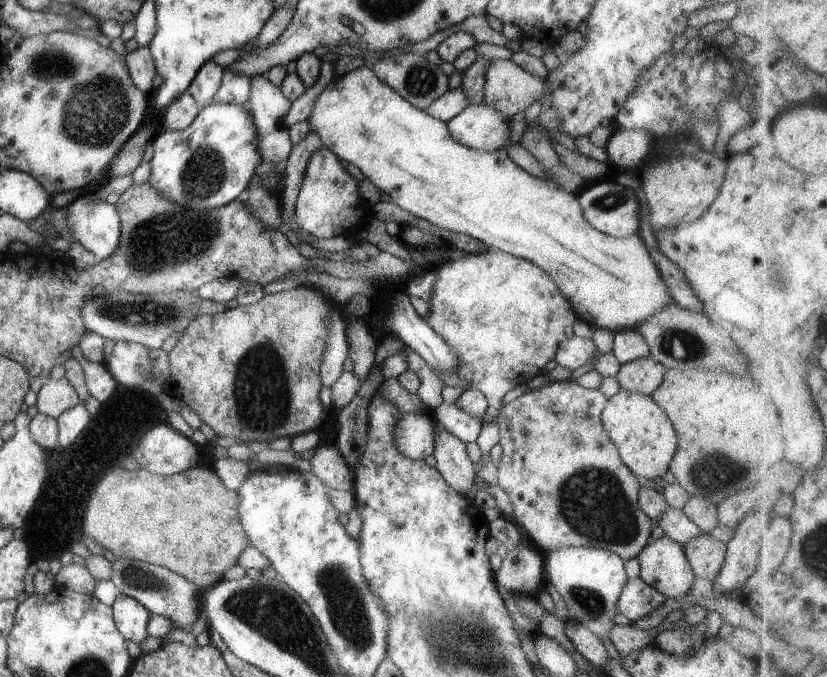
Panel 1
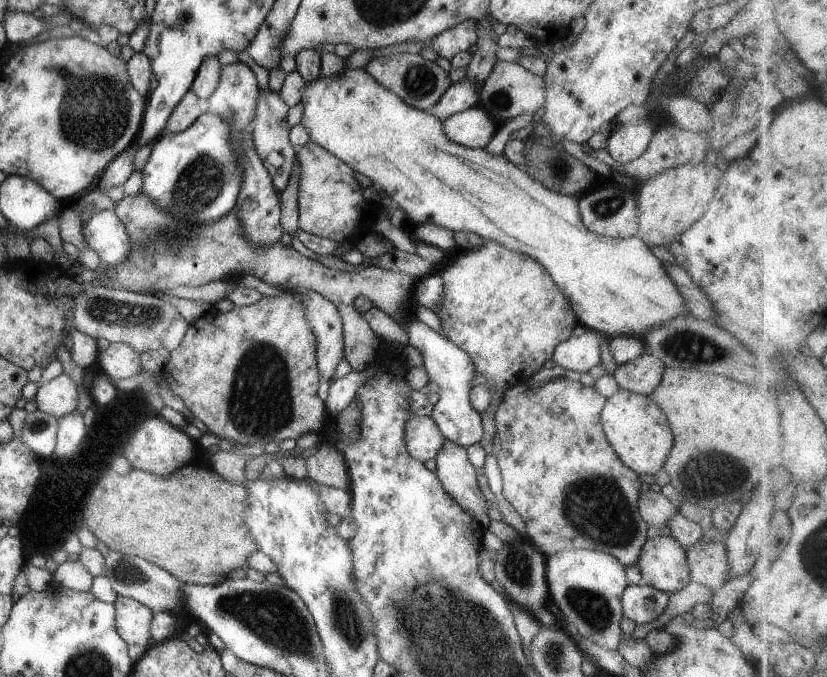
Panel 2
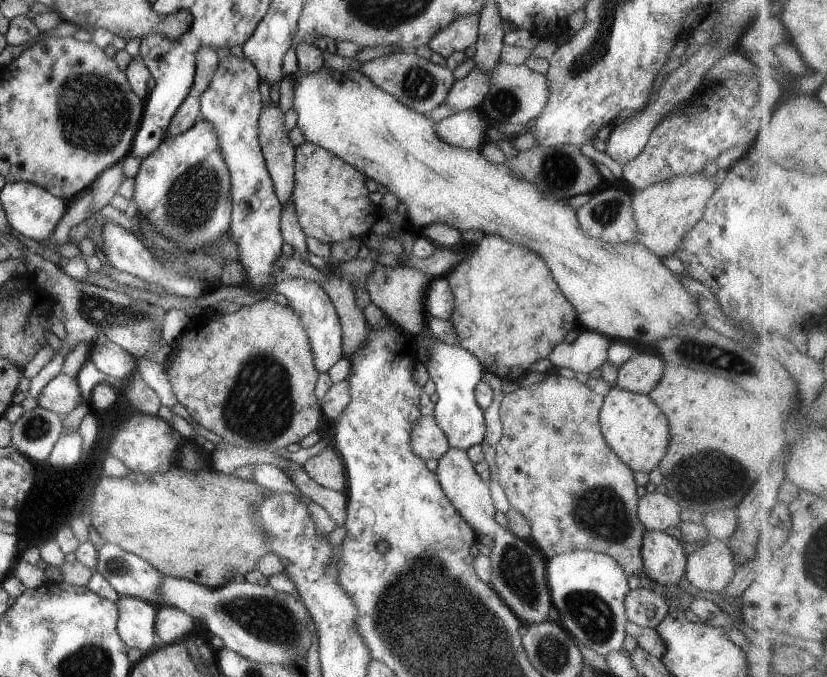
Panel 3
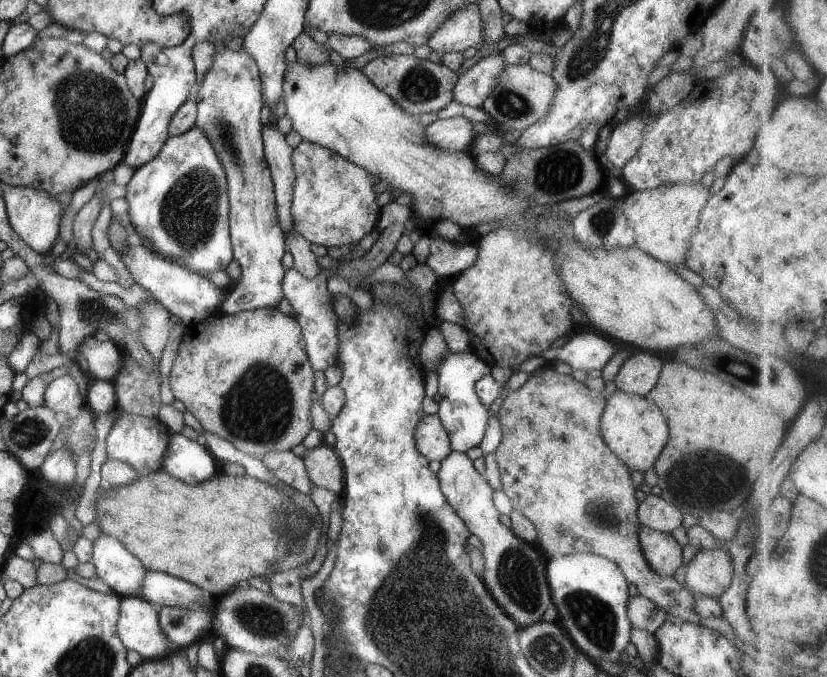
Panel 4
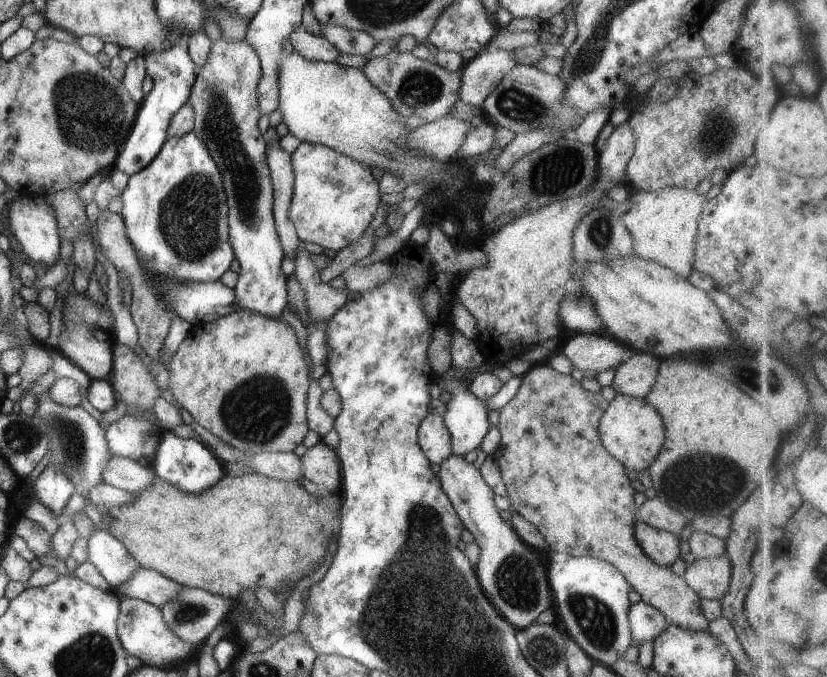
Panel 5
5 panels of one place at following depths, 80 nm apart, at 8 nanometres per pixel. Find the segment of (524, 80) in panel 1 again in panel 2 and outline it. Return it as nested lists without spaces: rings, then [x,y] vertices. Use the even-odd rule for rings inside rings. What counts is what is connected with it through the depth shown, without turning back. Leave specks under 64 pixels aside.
[[[497,61],[489,72],[489,78],[481,86],[479,104],[492,116],[498,129],[516,116],[524,113],[540,113],[545,103],[545,80],[528,72],[517,62]]]

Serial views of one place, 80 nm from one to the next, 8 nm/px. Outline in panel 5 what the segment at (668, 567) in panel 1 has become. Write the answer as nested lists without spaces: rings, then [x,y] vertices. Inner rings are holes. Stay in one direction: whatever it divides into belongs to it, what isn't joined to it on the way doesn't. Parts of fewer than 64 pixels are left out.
[[[636,521],[634,536],[644,554],[661,567],[670,567],[680,557],[679,536]]]

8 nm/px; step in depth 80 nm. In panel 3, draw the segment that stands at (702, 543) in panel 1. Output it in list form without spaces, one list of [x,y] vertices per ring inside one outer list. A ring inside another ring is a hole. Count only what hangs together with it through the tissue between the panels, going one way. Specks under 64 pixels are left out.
[[[713,539],[704,546],[698,544],[687,556],[685,575],[698,590],[721,594],[737,567],[727,542]]]

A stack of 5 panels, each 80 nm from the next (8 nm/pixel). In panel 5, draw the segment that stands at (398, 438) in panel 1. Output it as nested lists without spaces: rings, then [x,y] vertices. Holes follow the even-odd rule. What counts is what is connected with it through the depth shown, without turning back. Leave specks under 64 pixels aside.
[[[428,413],[418,428],[418,444],[433,464],[441,464],[450,455],[451,436],[444,418],[435,413]]]

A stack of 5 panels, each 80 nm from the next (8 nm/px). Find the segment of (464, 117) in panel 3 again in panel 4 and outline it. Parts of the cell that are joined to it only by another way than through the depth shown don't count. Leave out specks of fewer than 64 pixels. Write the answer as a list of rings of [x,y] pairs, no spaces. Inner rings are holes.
[[[464,117],[436,120],[426,125],[425,137],[430,144],[444,150],[469,151],[472,146],[472,141],[479,139],[474,136],[473,124],[472,121]]]

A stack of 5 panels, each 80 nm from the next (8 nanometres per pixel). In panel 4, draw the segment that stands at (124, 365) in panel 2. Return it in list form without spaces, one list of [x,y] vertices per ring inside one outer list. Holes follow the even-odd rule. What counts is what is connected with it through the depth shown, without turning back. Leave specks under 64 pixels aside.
[[[88,337],[77,348],[76,354],[82,355],[95,378],[112,382],[122,369],[123,350],[114,341],[100,342],[96,337]]]

